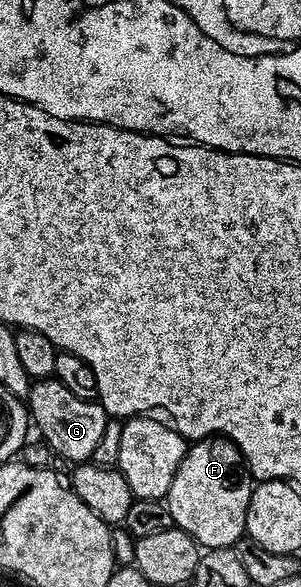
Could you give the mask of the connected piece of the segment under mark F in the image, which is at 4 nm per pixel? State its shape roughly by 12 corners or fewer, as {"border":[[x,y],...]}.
{"border":[[234,441],[186,448],[167,504],[205,549],[246,536],[254,479]]}

